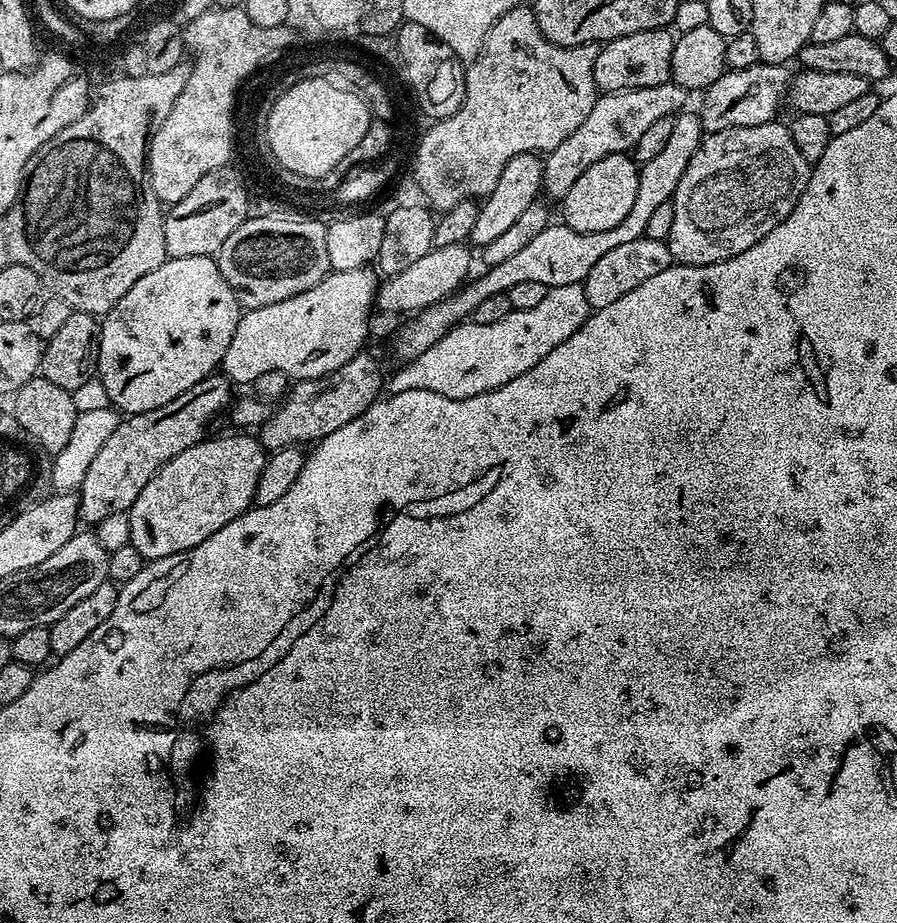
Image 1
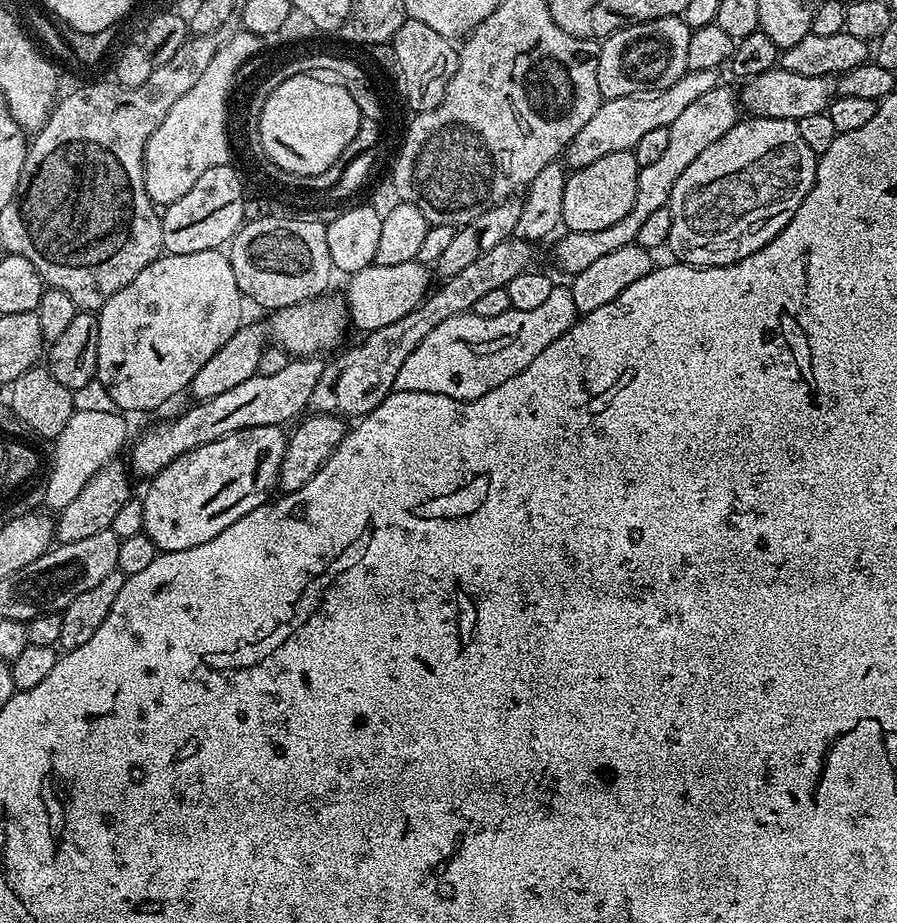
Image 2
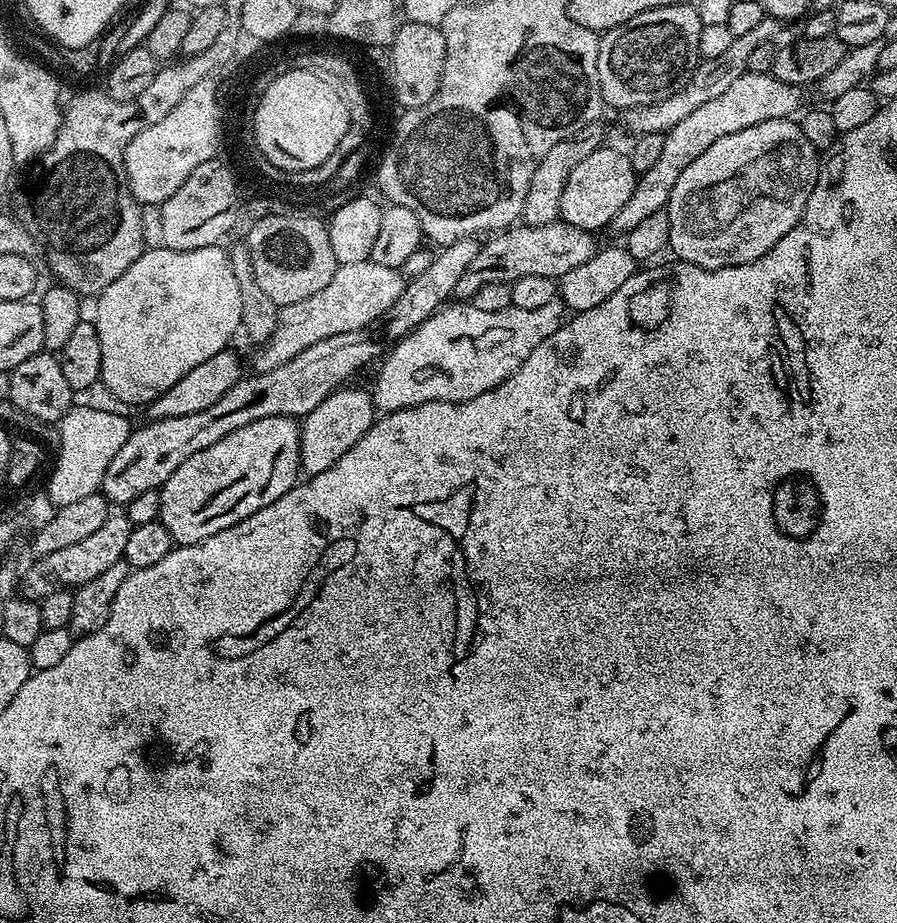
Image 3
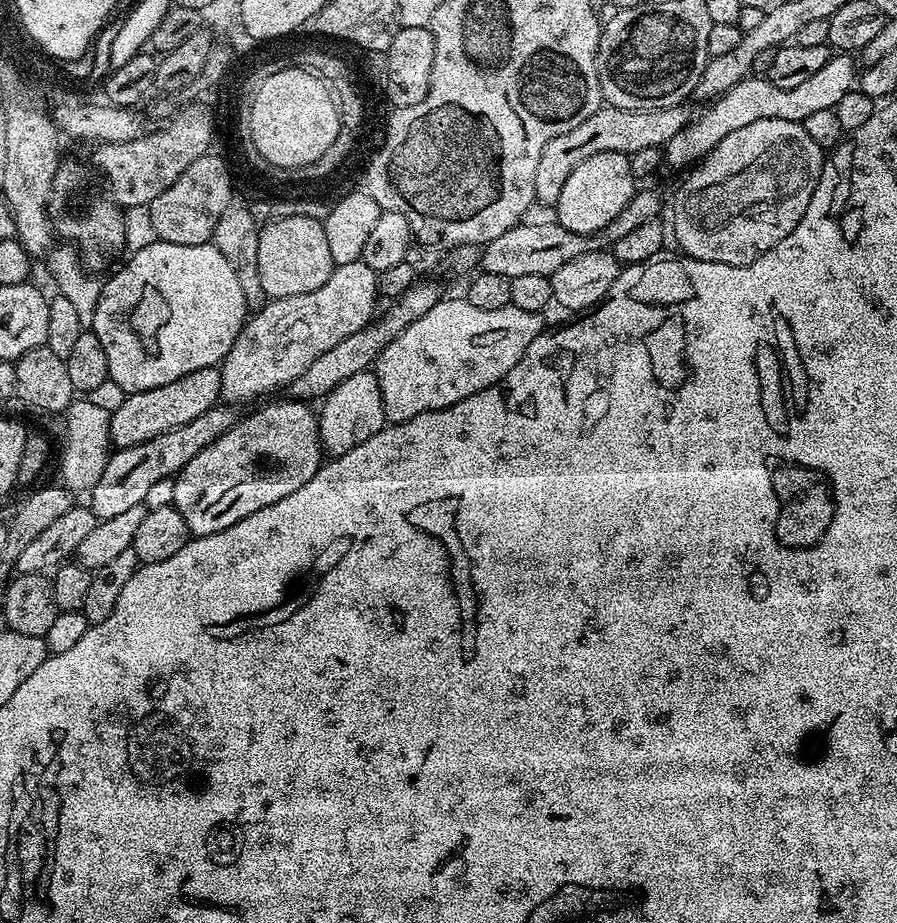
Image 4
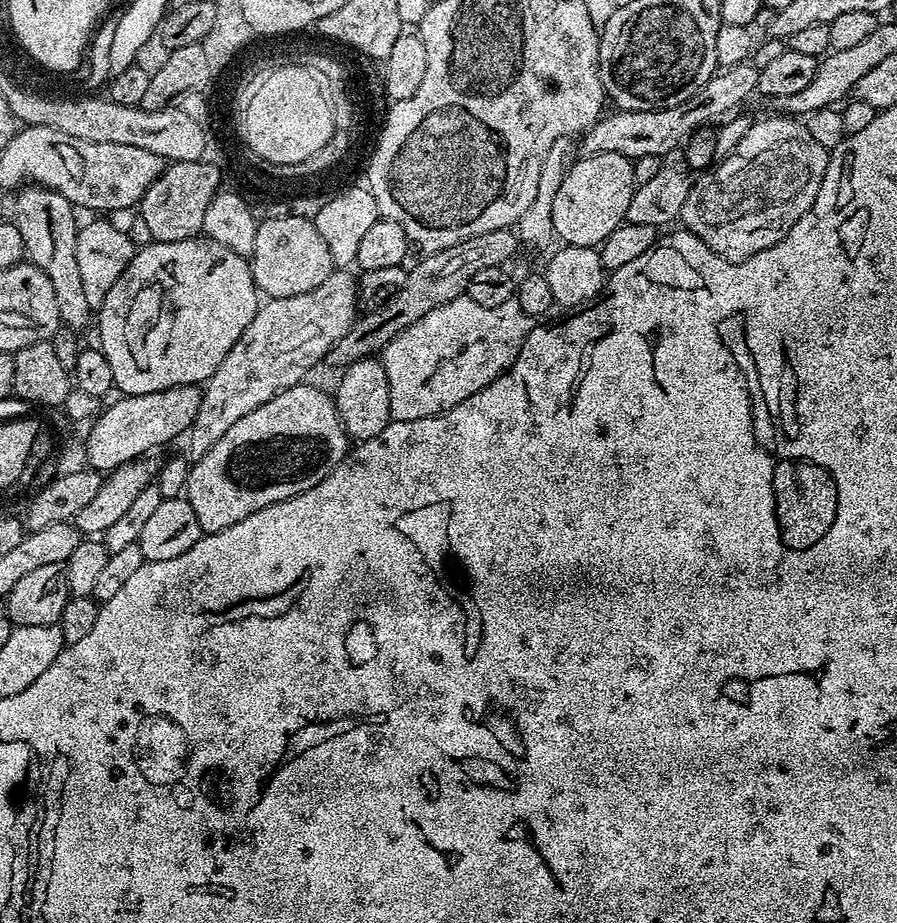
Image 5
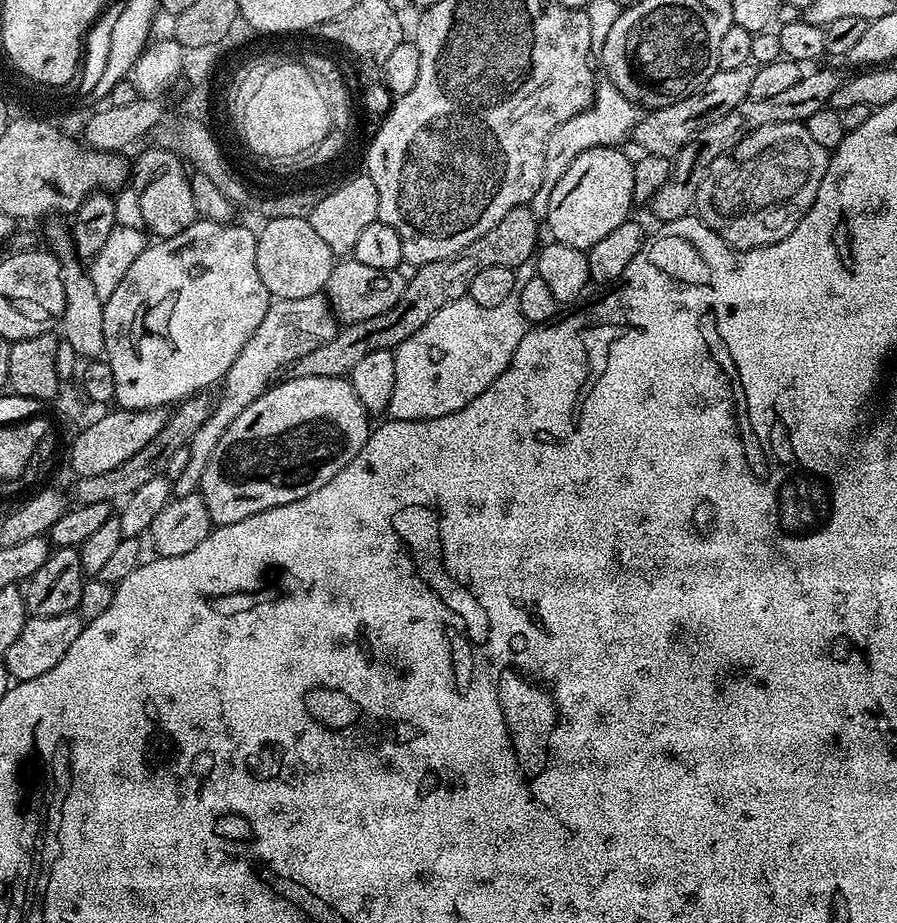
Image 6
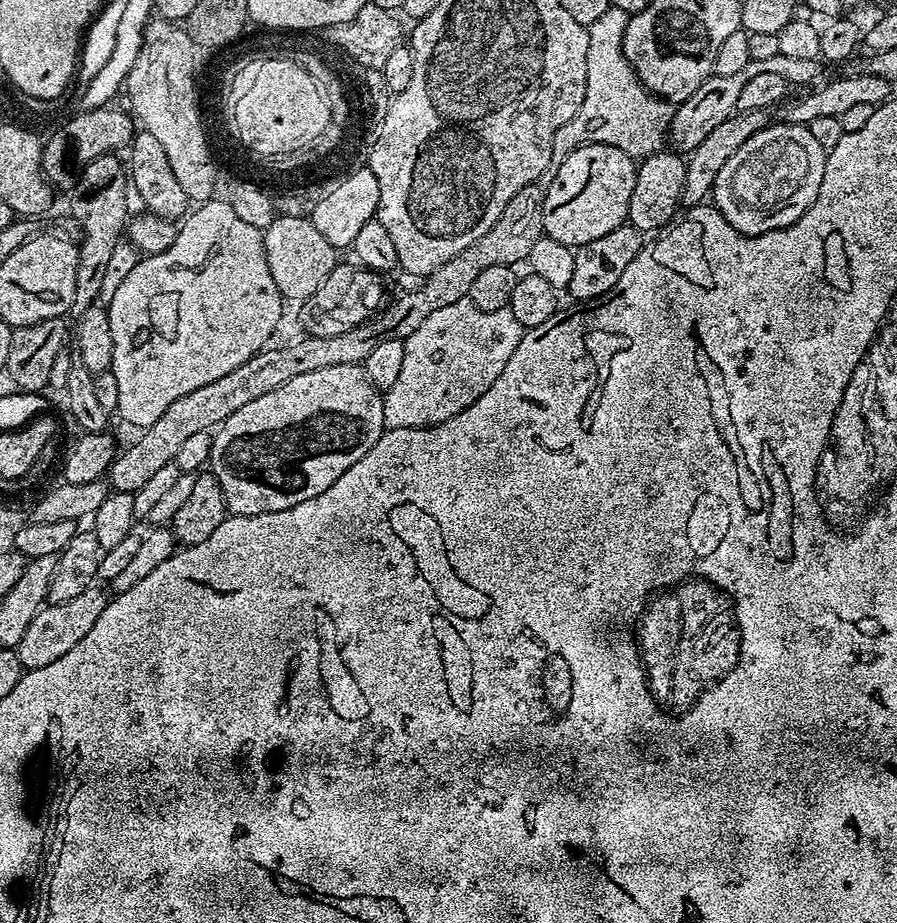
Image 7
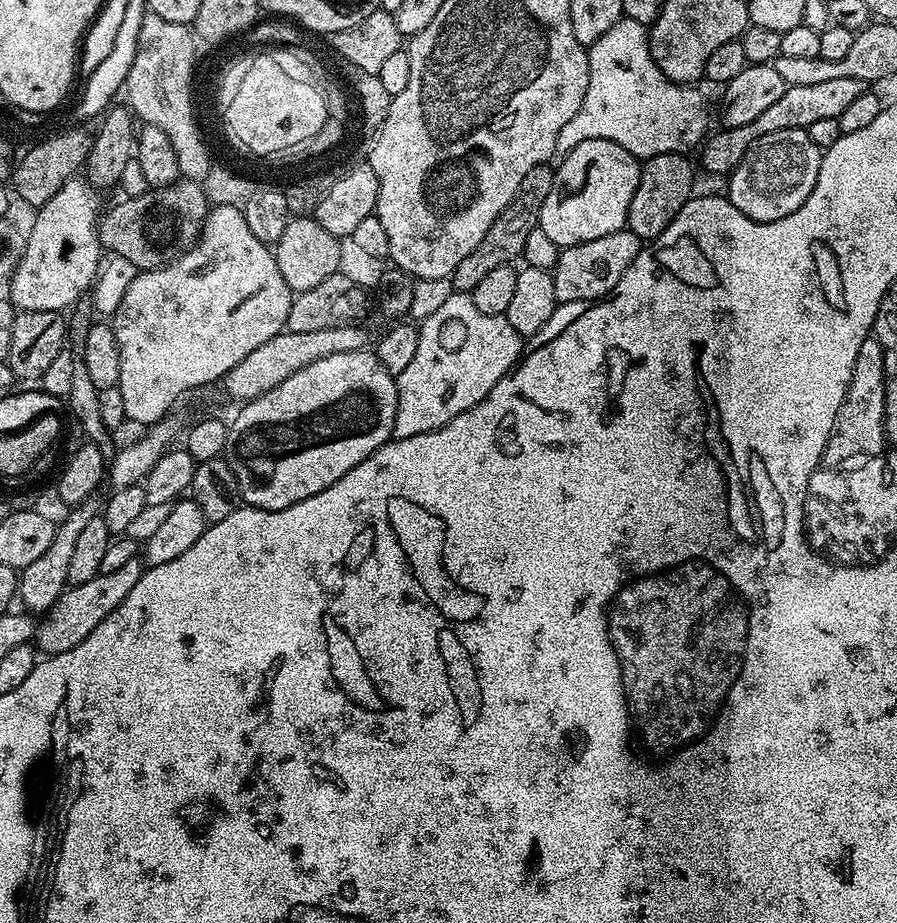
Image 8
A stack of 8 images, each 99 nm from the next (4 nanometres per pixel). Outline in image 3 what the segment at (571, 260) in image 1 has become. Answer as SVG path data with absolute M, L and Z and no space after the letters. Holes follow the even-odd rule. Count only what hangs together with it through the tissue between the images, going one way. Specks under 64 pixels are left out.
M767 72L742 73L722 95L704 103L699 110L693 110L683 122L678 122L678 126L664 133L662 155L658 162L654 162L654 166L650 166L650 170L637 175L634 194L630 202L626 202L626 206L614 214L611 231L627 234L650 214L665 211L674 190L674 182L678 182L682 170L686 170L694 158L700 157L709 146L714 146L718 138L726 138L726 134L738 134L738 130L746 130L746 126L758 126L758 122L783 122L795 117L805 107L804 92L801 85L787 84Z

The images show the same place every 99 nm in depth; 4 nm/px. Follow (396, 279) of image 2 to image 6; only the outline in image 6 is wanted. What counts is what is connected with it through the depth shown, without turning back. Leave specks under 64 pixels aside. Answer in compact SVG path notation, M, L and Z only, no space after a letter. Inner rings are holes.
M327 295L311 296L310 298L290 298L289 300L273 299L269 303L266 318L262 318L262 326L250 334L250 342L242 346L242 354L234 358L234 366L225 374L222 387L219 389L220 400L212 405L212 412L202 422L198 434L188 443L190 450L190 462L182 474L178 474L172 480L173 497L185 496L199 489L202 482L202 474L206 474L206 462L210 462L210 454L214 446L222 438L222 434L281 375L280 371L287 369L295 360L302 358L302 354L310 354L310 350L318 350L322 342L330 342L338 331L338 321L332 314L332 308L328 305Z

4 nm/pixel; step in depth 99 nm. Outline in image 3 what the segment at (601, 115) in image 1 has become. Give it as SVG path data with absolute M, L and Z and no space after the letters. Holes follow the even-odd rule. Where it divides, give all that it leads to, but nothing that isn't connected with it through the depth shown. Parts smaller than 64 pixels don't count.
M765 18L762 22L758 22L758 26L754 26L754 30L750 30L741 36L733 36L730 46L721 56L713 60L701 59L695 70L690 74L686 86L682 90L670 94L670 98L662 98L662 102L654 102L646 106L623 109L622 116L624 116L625 126L632 131L632 134L642 136L658 134L659 132L666 133L674 126L678 126L678 122L683 122L693 110L699 110L704 103L722 95L742 73L747 72L750 54L758 46L775 41L776 31L779 28L782 28L781 21Z

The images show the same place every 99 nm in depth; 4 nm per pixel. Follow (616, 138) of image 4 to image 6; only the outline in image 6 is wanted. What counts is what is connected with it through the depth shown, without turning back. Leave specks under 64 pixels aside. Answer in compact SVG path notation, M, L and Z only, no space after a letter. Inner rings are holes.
M748 63L738 66L738 70L720 70L706 81L703 89L693 96L682 98L670 106L649 111L637 119L634 140L641 144L645 153L653 152L659 156L675 158L678 153L706 126L718 122L718 118L726 118L738 102L748 99L750 82L754 78L757 65ZM646 116L646 117L644 117Z

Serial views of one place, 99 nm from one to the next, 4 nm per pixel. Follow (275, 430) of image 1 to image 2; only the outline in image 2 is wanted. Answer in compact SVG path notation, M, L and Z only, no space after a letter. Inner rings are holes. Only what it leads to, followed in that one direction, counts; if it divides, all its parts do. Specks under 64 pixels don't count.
M509 238L498 242L498 246L486 250L482 258L470 262L470 266L466 266L460 273L447 277L437 292L436 289L429 291L424 301L410 310L406 318L398 318L398 322L390 322L390 326L382 326L382 330L367 333L361 339L364 341L353 348L345 347L339 353L340 357L325 363L315 383L309 407L319 415L341 418L359 418L376 409L393 391L398 372L406 358L414 354L414 346L418 346L418 342L422 342L422 338L426 338L434 326L442 326L446 318L472 311L474 302L478 302L478 298L483 298L489 290L505 288L510 278L529 271L533 267L532 248L533 245L527 240Z

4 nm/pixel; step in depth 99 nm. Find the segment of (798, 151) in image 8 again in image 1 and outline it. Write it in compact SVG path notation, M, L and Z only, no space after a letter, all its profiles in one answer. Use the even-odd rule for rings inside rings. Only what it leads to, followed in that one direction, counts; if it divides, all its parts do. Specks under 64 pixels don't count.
M780 123L738 126L707 133L701 139L700 149L694 158L690 158L686 174L682 174L682 182L678 182L676 193L670 201L674 206L674 226L670 226L666 243L673 261L682 264L713 264L734 258L734 254L742 254L742 250L750 250L750 246L766 238L766 234L770 234L770 230L774 230L774 226L781 224L790 210L794 210L802 190L806 190L810 166L806 158L798 154L798 146L794 146L788 124Z

